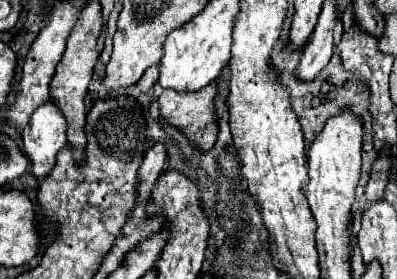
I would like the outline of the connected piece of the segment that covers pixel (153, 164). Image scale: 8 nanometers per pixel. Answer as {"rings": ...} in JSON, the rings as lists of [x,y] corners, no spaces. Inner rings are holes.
{"rings":[[[156,143],[154,147],[148,149],[148,153],[144,155],[144,161],[140,165],[140,183],[136,185],[136,191],[138,191],[136,207],[146,205],[150,201],[150,191],[152,191],[156,179],[160,177],[164,165],[166,165],[166,149],[162,143]]]}

